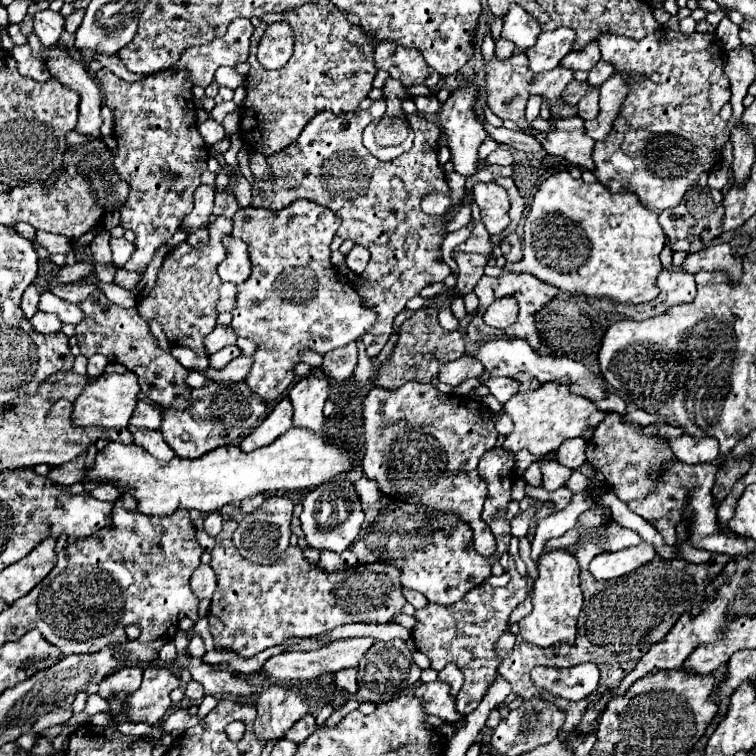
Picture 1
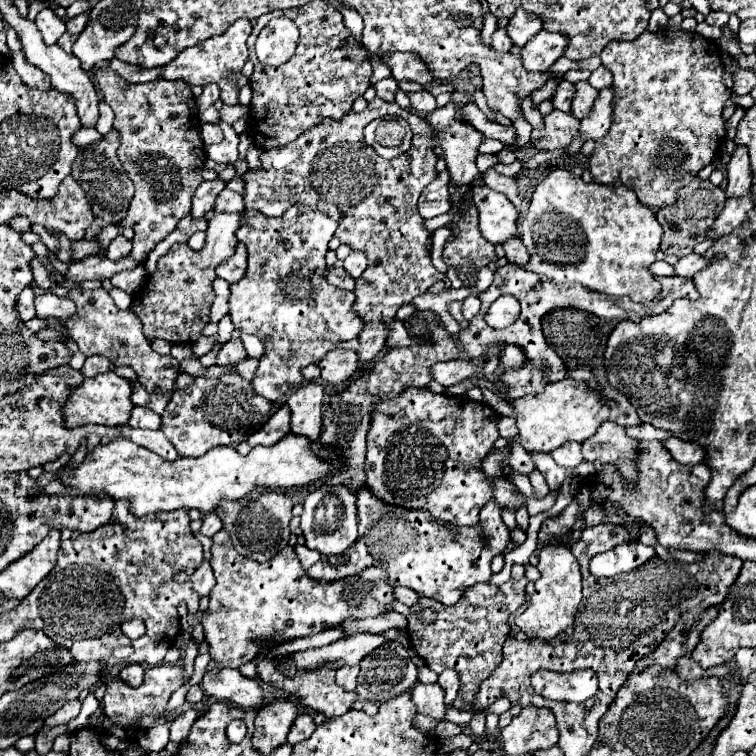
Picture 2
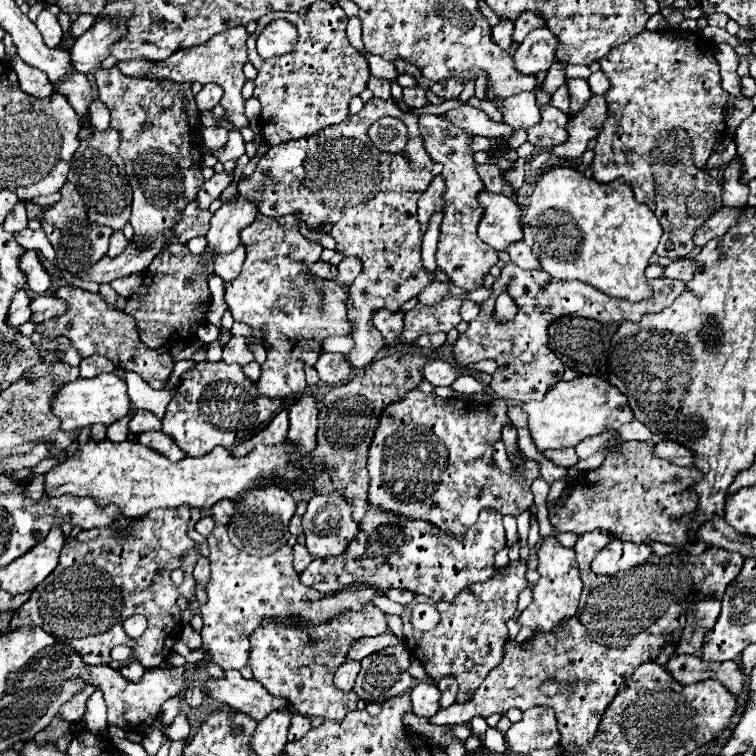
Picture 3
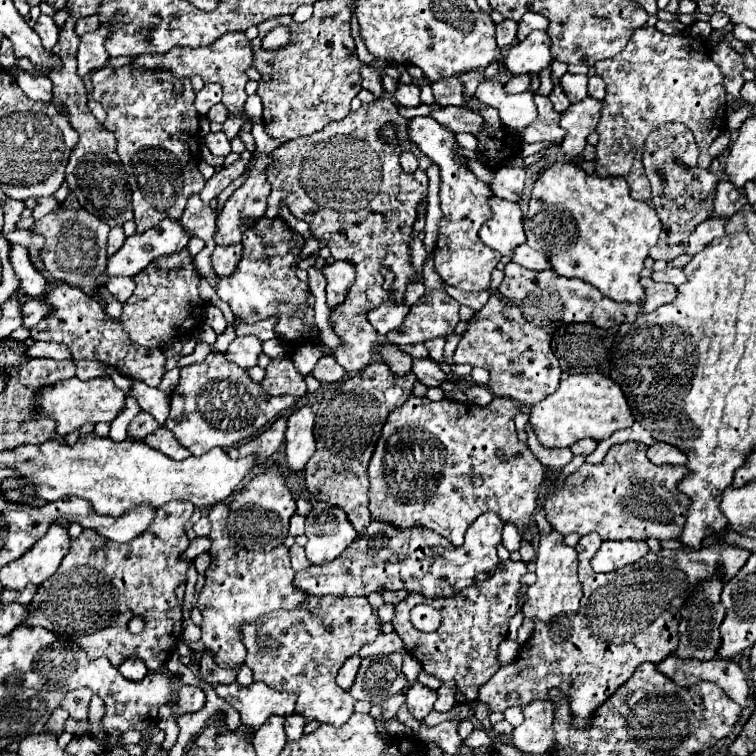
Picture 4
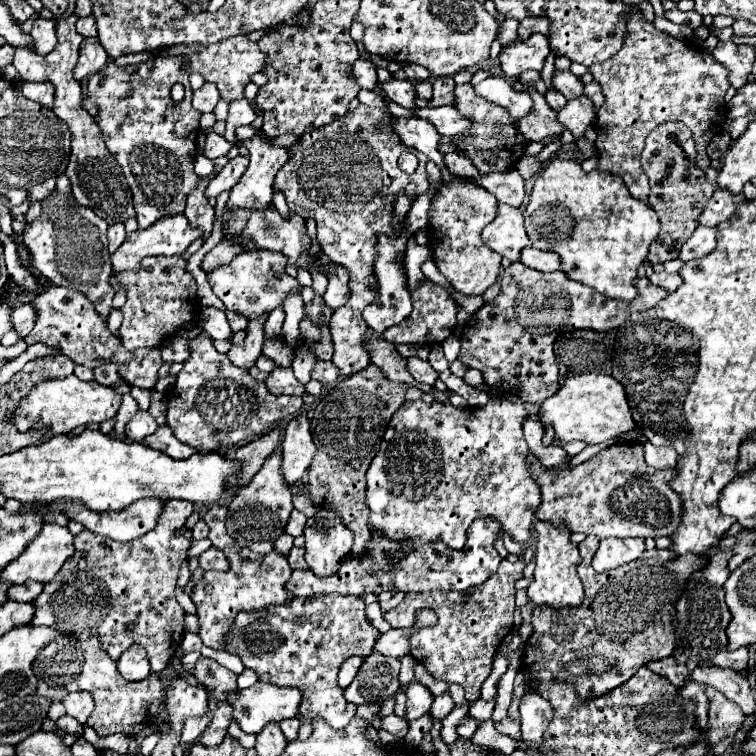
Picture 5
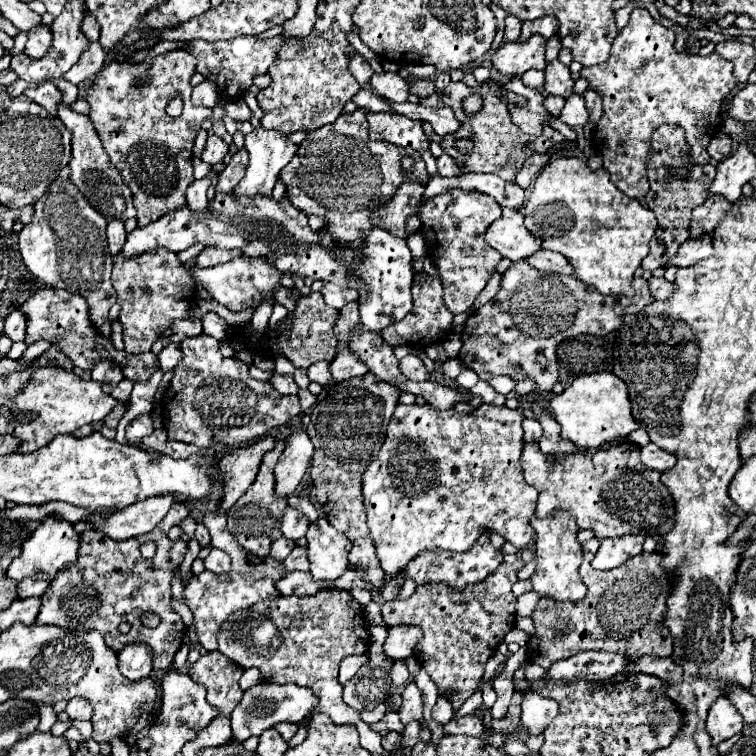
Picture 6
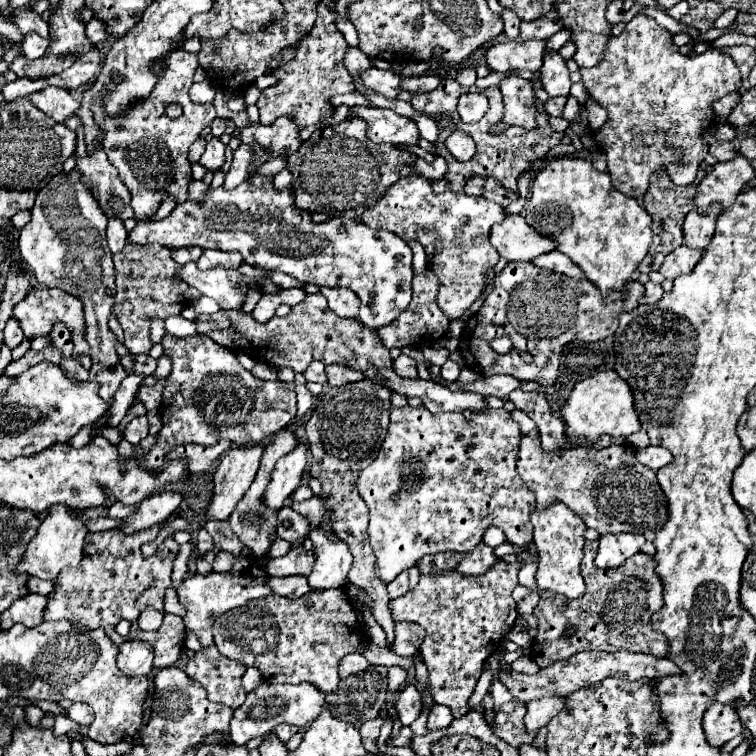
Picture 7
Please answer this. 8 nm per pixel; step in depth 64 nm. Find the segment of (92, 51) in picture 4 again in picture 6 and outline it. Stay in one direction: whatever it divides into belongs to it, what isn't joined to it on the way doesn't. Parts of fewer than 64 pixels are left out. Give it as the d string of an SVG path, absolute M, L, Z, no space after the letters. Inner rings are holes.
M90 42L90 46L82 52L78 64L72 70L68 70L64 74L64 78L70 80L72 84L80 84L82 80L92 80L102 70L104 58L106 58L106 54L100 48L100 44L98 42Z

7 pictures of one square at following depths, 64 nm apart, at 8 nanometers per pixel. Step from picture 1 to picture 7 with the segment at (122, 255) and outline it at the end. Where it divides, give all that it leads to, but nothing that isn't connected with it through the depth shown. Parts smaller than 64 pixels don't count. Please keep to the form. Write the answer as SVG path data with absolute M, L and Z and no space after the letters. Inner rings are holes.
M112 218L108 222L108 232L106 232L106 238L108 238L108 248L112 250L112 254L120 252L126 244L126 238L128 238L128 232L124 228L124 222L118 220L118 218Z

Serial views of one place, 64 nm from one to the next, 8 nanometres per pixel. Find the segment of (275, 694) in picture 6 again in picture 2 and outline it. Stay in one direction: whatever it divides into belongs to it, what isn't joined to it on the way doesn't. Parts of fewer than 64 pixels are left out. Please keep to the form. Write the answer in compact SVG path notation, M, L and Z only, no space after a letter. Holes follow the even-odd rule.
M232 668L220 674L206 670L202 676L202 686L208 696L214 696L216 700L230 700L240 708L260 708L264 704L260 684Z

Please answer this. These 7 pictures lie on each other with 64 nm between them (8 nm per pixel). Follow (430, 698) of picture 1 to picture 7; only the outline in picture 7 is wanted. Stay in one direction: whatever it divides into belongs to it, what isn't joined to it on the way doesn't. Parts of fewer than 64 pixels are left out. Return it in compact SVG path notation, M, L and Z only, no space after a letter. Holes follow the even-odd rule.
M412 684L406 686L398 694L396 710L398 710L398 720L402 722L402 726L412 724L420 716L420 712L422 712L422 698L420 698L420 692Z

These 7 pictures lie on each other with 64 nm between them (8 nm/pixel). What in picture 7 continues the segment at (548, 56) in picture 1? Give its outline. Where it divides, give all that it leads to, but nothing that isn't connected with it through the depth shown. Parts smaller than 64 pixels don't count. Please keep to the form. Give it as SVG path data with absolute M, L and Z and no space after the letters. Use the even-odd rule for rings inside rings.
M506 40L496 42L486 52L486 62L494 72L518 72L518 70L530 70L538 72L540 64L544 60L544 40Z

